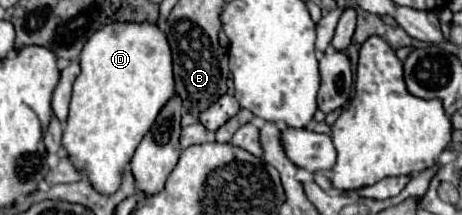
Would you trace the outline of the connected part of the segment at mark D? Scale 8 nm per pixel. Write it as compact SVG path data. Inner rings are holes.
M111 22L87 40L79 64L81 74L73 84L63 146L95 190L113 194L137 144L159 110L175 96L171 48L157 24Z

